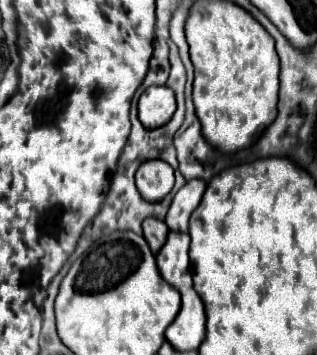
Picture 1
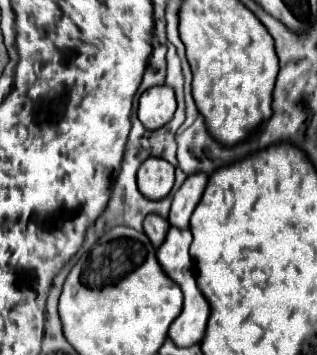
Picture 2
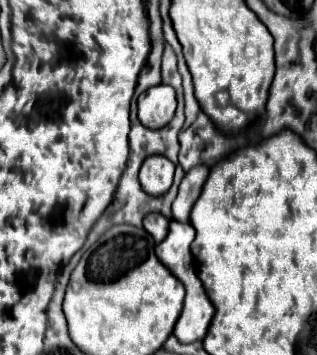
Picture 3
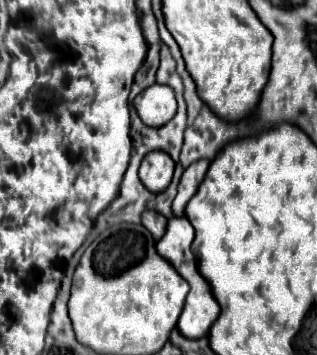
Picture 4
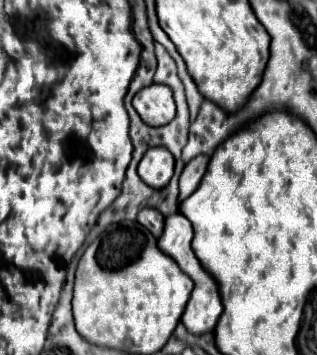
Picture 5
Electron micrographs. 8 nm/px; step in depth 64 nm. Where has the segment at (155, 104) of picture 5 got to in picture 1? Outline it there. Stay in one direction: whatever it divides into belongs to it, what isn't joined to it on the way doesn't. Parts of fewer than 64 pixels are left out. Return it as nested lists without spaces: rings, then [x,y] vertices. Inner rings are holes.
[[[150,86],[138,100],[138,118],[142,116],[144,128],[160,128],[170,122],[176,112],[176,98],[168,86]]]

